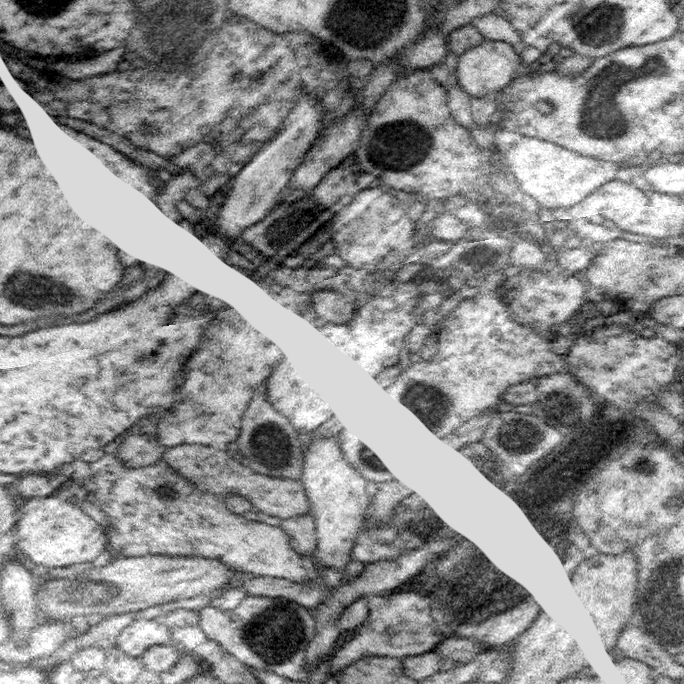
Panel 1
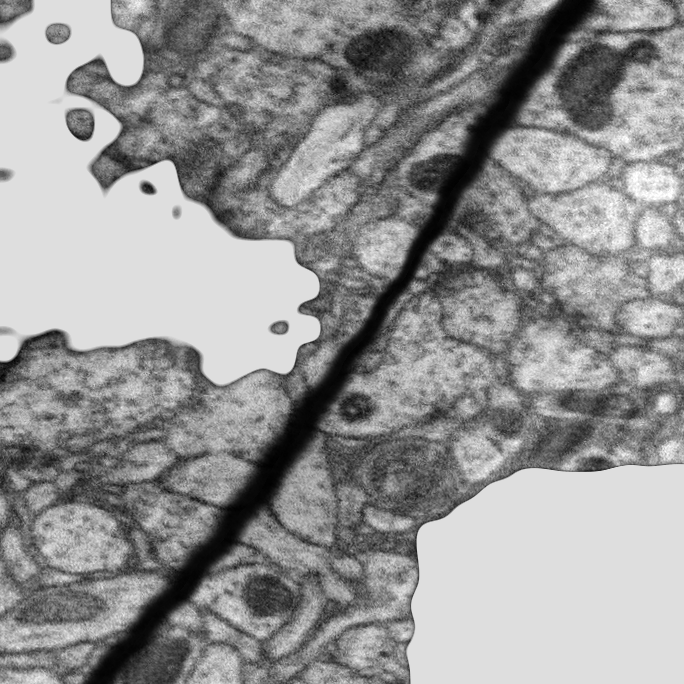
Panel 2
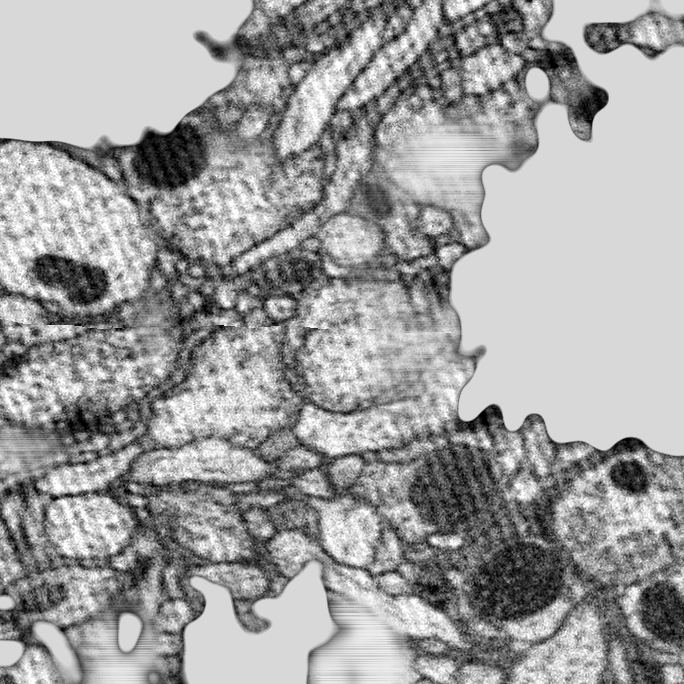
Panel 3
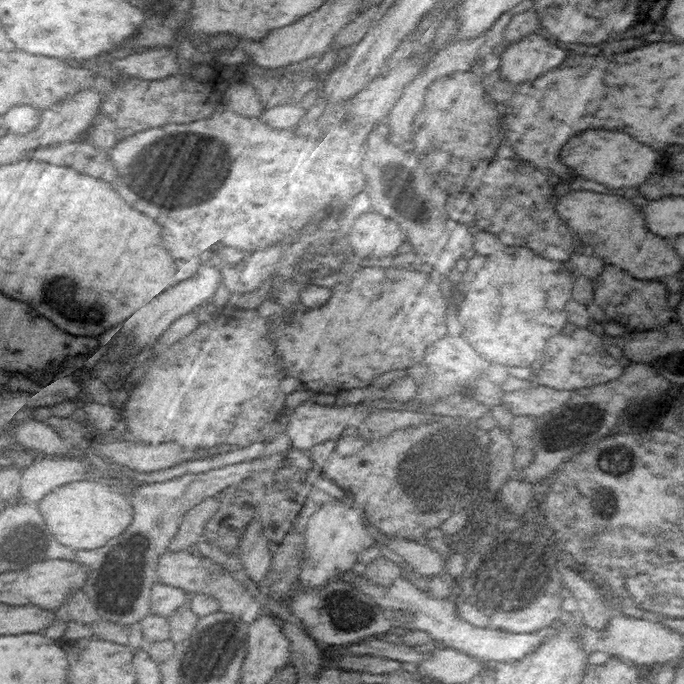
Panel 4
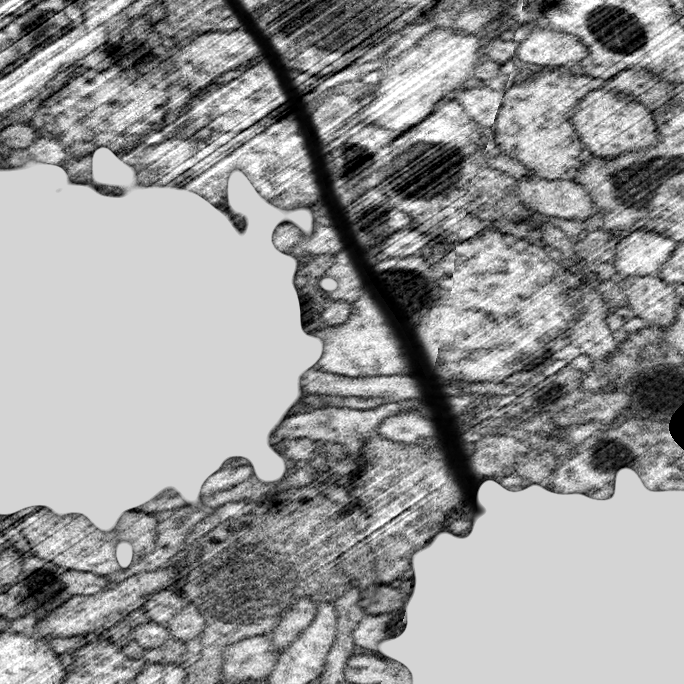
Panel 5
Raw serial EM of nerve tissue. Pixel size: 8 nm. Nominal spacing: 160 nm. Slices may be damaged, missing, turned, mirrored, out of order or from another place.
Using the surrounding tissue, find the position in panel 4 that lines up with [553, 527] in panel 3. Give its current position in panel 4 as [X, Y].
[543, 515]

